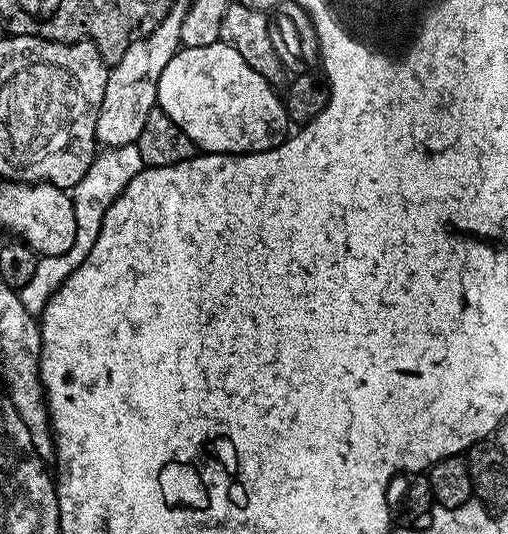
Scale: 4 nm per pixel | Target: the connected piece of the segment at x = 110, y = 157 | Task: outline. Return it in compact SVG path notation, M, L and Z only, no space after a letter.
M132 144L124 145L124 152L105 147L92 161L90 170L86 170L82 182L75 184L70 190L76 219L74 246L70 246L70 250L66 250L66 254L61 256L40 256L38 270L34 270L34 278L30 278L28 285L19 289L18 292L27 312L33 314L43 312L46 302L52 297L54 290L58 290L58 286L62 286L62 282L66 282L66 278L70 278L70 274L74 274L74 270L78 270L78 266L82 266L82 262L86 262L86 254L90 254L90 250L94 250L94 246L98 242L98 234L102 230L102 218L109 206L122 194L120 168L128 168L128 172L132 172L132 168L138 168L143 172L145 167L142 160L136 160L136 152L132 152Z

